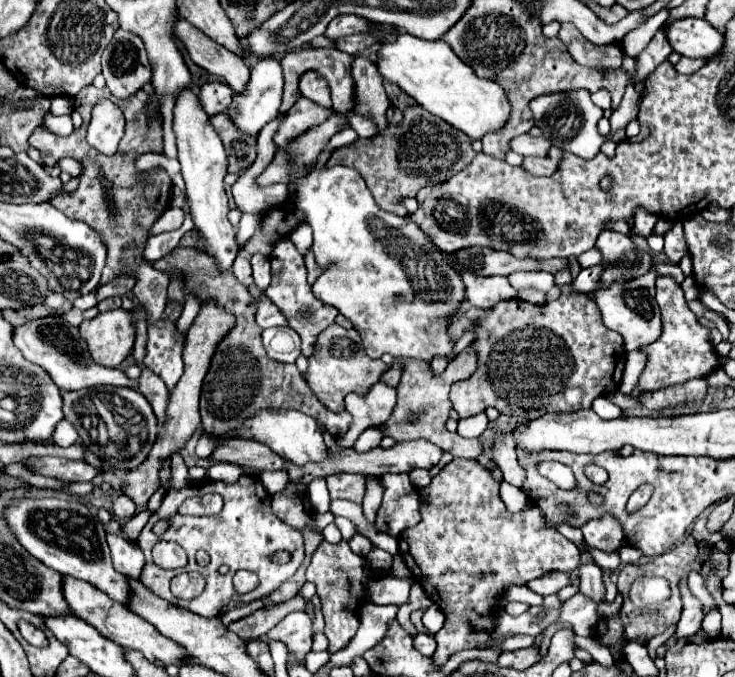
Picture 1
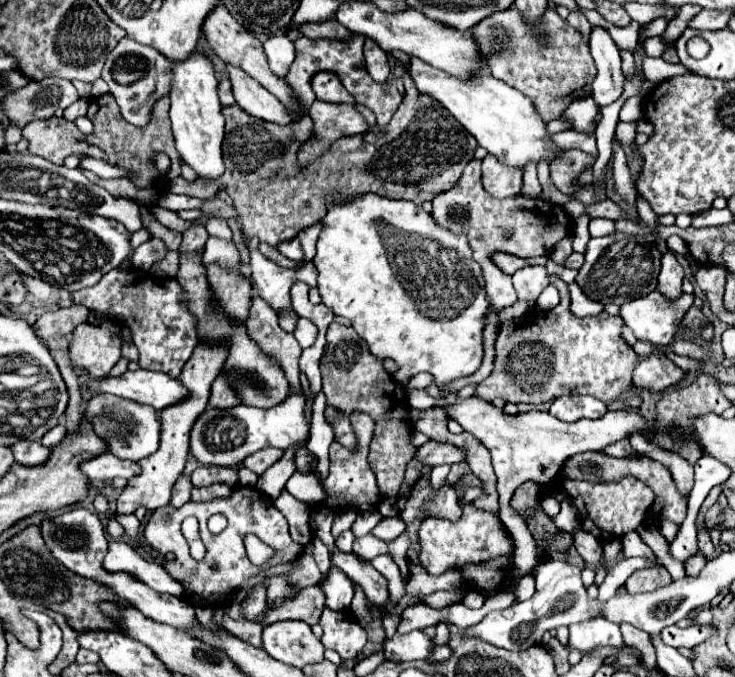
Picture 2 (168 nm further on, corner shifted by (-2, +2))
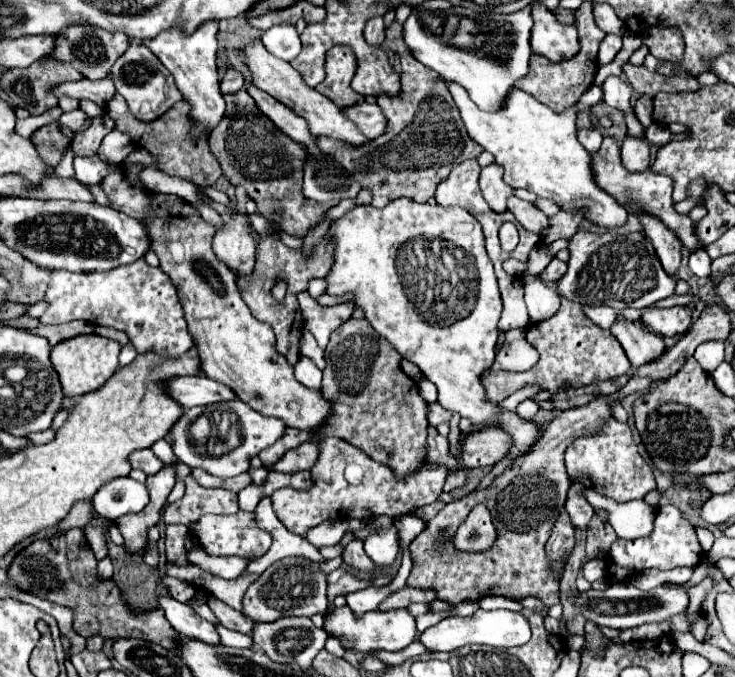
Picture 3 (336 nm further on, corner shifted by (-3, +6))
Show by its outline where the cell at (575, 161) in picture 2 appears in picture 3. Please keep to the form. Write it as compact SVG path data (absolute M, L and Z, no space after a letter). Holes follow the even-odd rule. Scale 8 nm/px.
M614 137L603 138L600 153L592 155L592 169L596 171L594 173L596 183L606 193L610 193L612 197L616 197L624 207L628 207L630 213L642 213L642 211L646 211L646 213L656 215L658 219L662 219L680 237L680 241L684 243L684 249L688 253L692 253L694 249L702 249L704 247L696 239L696 223L688 215L680 215L674 209L674 203L672 203L672 179L668 179L666 175L656 175L650 169L646 169L642 173L630 173L630 171L626 171L622 167L622 163L620 163L620 149L618 149L618 143L616 143Z

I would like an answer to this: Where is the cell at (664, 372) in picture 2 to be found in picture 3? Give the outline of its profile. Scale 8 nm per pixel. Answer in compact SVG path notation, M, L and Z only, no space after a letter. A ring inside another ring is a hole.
M622 313L616 315L616 321L610 327L610 331L620 341L620 345L624 347L634 367L640 367L648 361L658 359L666 349L662 337L656 337L656 333L636 325L634 321L626 319Z

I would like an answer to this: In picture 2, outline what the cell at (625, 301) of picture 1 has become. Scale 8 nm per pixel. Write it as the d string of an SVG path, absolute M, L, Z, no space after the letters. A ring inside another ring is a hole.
M653 291L651 295L625 301L619 307L619 317L637 339L651 341L655 345L667 345L673 341L673 325L685 317L691 305L691 293L683 293L677 301L667 301L659 291Z

